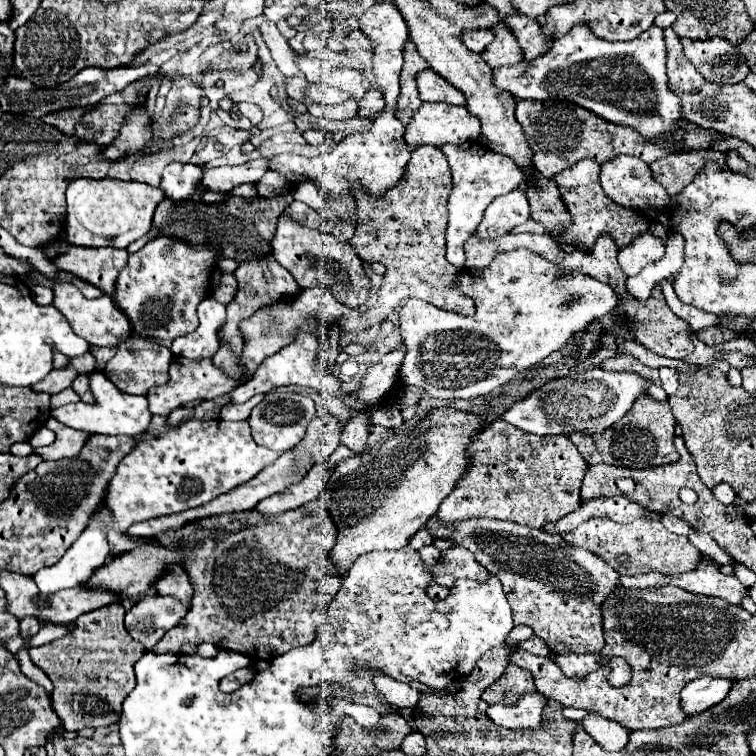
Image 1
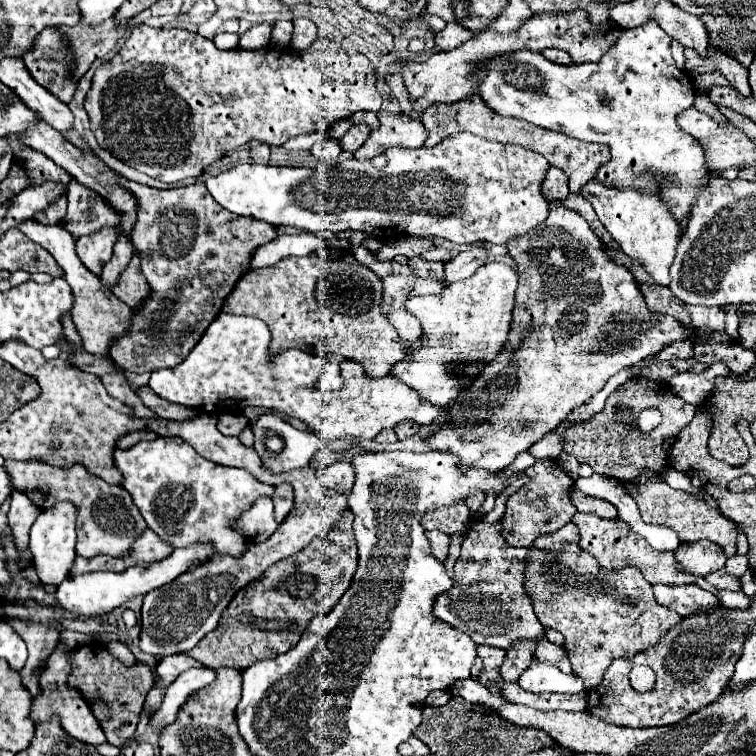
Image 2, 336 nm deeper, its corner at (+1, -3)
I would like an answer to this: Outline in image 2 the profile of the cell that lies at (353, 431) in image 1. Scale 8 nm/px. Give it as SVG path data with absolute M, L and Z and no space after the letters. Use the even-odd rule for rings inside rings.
M345 460L345 462L335 462L331 464L329 468L325 468L321 472L321 484L329 490L335 490L335 492L349 492L351 490L351 484L355 480L355 474L353 474L353 468L351 468L351 462Z

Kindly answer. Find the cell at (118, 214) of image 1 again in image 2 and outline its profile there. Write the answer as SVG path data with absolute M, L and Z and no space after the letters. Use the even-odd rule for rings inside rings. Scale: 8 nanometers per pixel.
M103 228L103 232L97 232L95 236L83 236L77 240L77 256L83 262L83 266L99 276L103 270L103 264L111 260L113 244L117 242L119 228Z

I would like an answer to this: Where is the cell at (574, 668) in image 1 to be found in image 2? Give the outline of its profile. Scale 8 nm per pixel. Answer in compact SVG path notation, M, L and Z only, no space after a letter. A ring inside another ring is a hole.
M479 518L467 532L461 544L461 556L455 562L453 586L439 594L433 606L433 614L467 632L475 644L487 644L495 648L511 648L515 640L539 636L539 648L535 650L535 660L547 660L557 664L563 674L573 674L567 652L563 648L555 648L545 638L545 628L539 624L533 612L533 600L525 590L525 560L527 548L513 548L505 542L501 520L495 524L487 524Z

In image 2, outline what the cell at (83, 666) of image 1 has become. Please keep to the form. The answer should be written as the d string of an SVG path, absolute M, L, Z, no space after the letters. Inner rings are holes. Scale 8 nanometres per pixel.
M95 642L73 650L73 674L69 676L69 684L79 688L87 698L95 718L99 718L101 728L107 734L107 742L121 748L135 734L145 696L153 686L153 674L149 666L141 662L131 668L123 668L123 664L117 664L117 660Z

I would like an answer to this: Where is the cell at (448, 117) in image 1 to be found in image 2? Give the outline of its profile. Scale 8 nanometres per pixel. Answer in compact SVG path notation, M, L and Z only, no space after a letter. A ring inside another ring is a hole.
M379 112L381 126L373 130L367 142L353 154L357 160L367 160L373 156L383 154L387 148L401 146L401 148L421 148L427 130L419 120L407 120L407 114L389 114Z

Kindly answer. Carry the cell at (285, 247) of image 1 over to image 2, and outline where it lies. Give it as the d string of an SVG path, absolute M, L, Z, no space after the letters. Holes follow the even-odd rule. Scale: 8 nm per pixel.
M321 250L321 256L319 252L313 252L303 258L283 258L273 266L249 272L235 284L233 292L227 296L223 312L261 318L271 332L271 356L277 356L287 348L297 348L321 358L327 354L341 354L347 360L359 362L371 378L385 376L393 364L401 362L407 356L403 352L397 330L391 328L391 322L381 314L379 276L375 276L367 266L359 264L347 250L345 258L337 254L337 260L327 260L327 250Z

